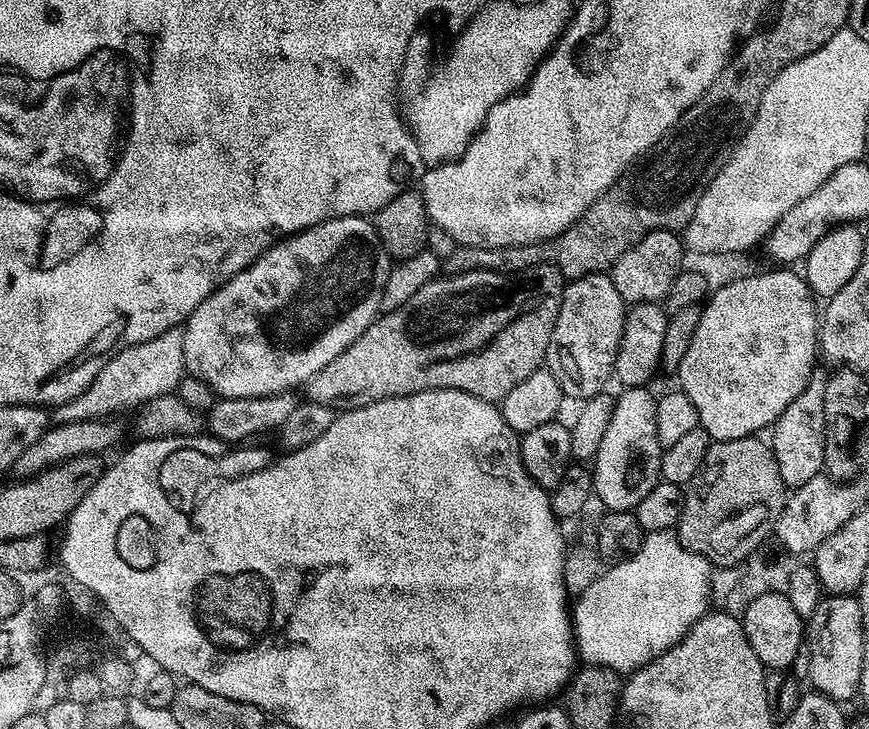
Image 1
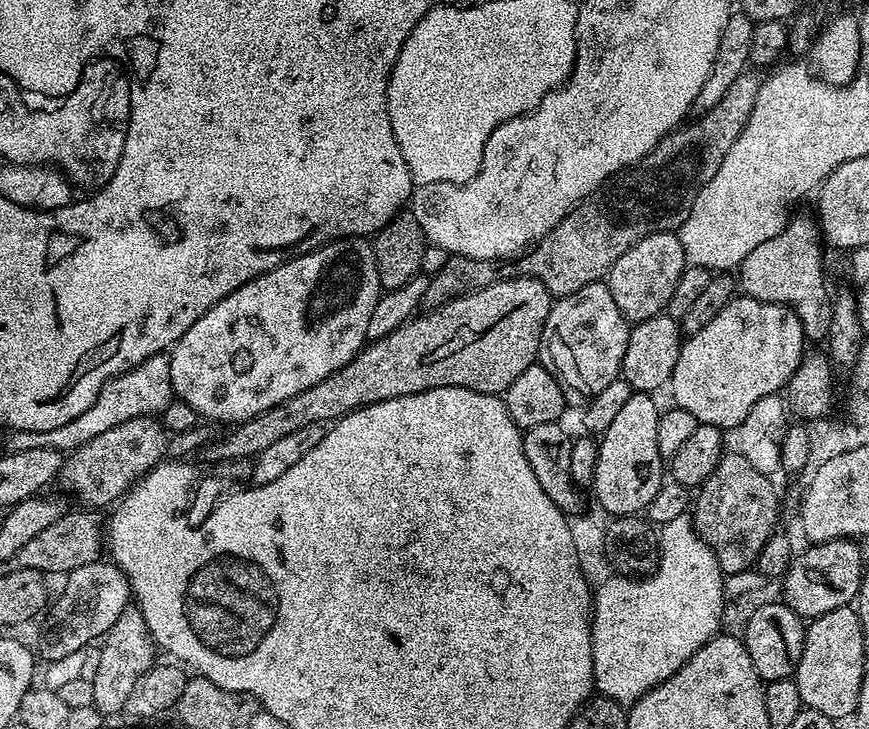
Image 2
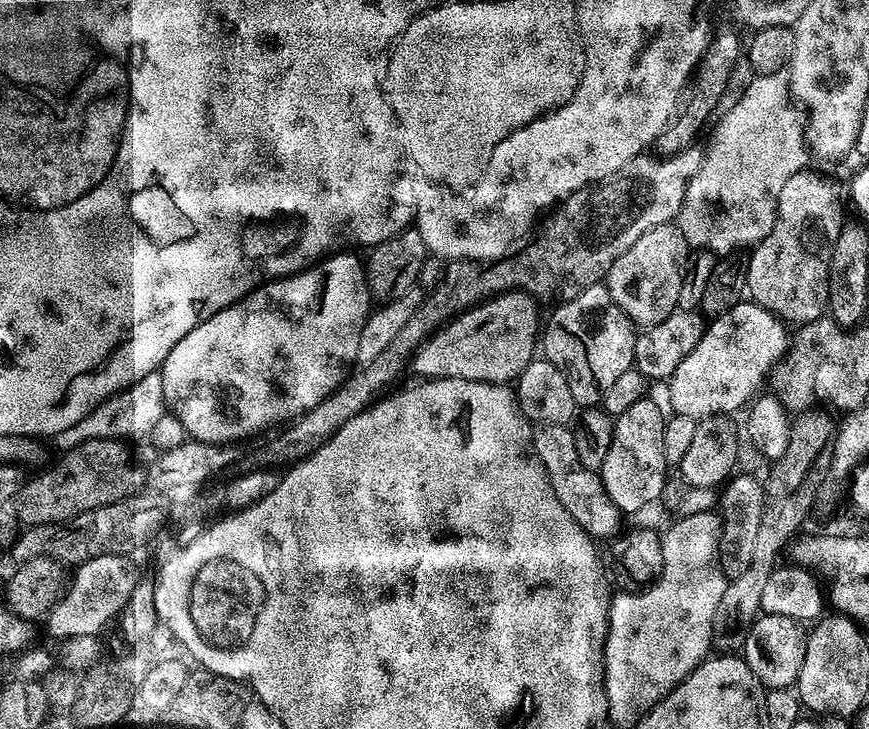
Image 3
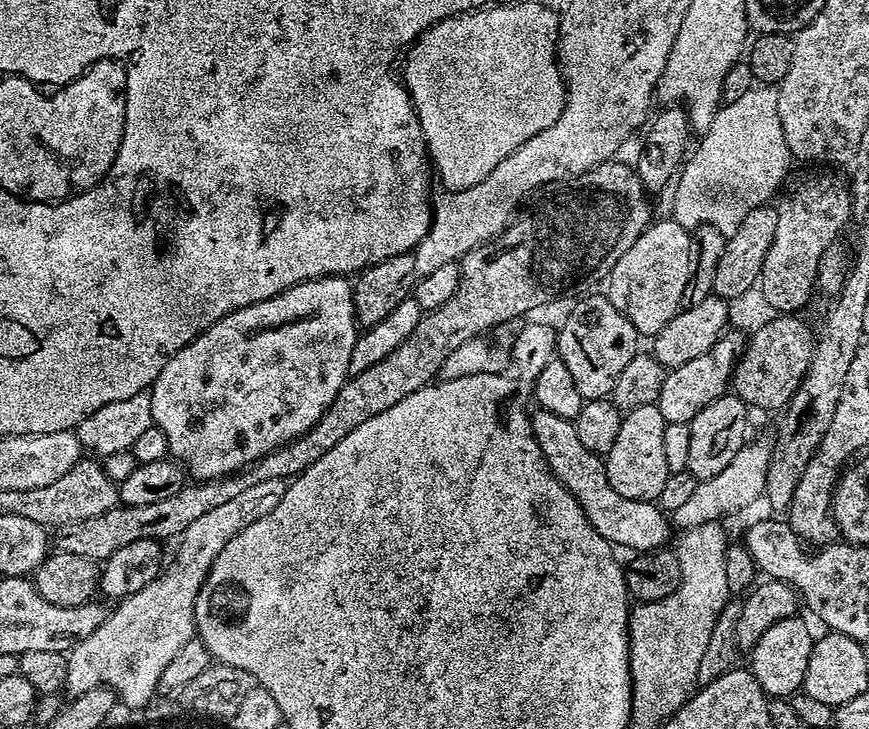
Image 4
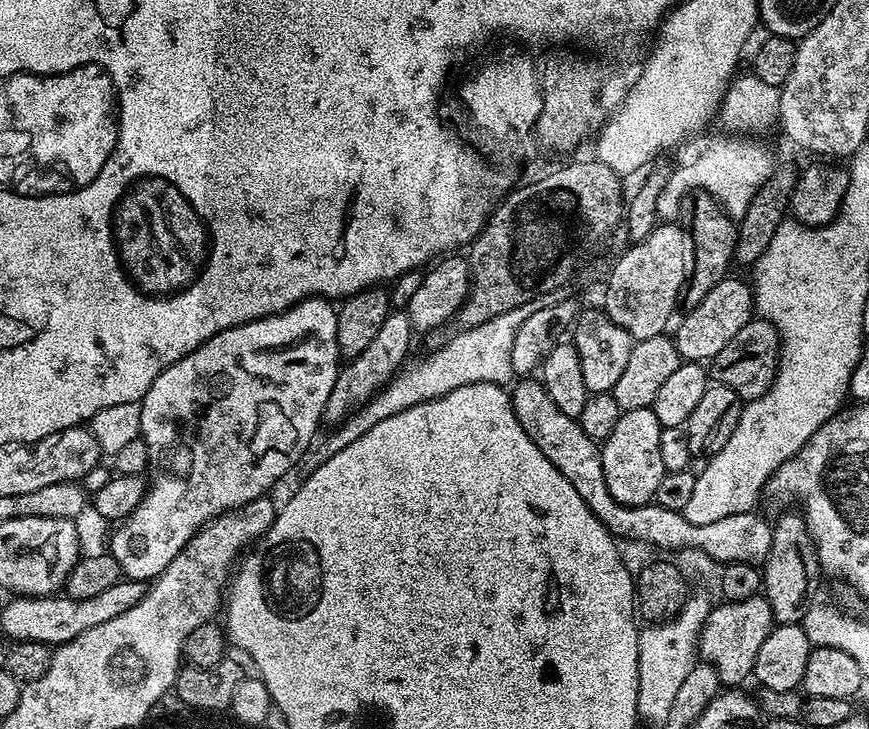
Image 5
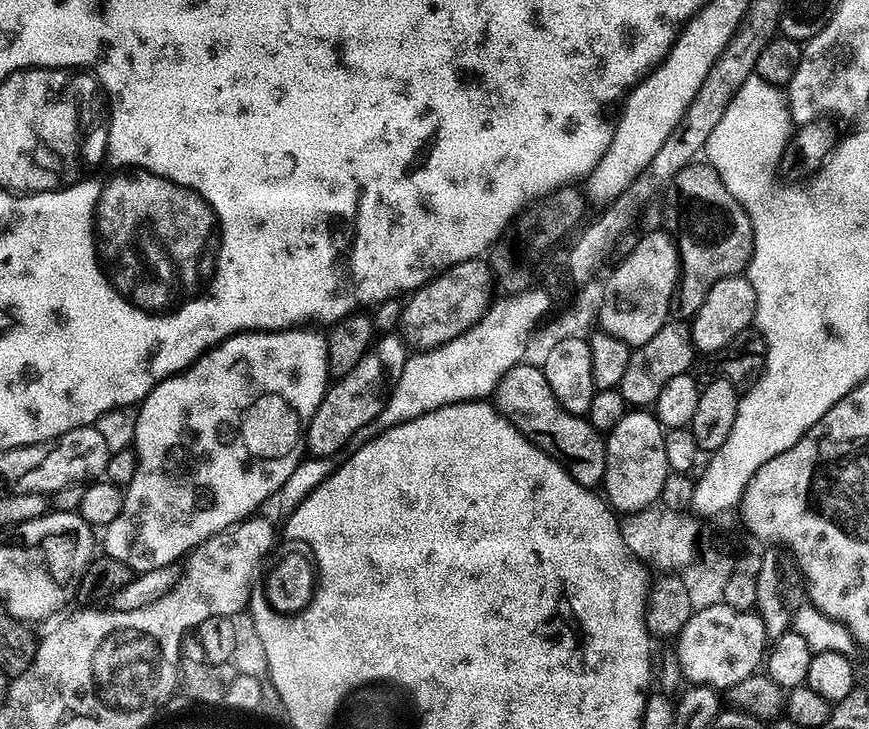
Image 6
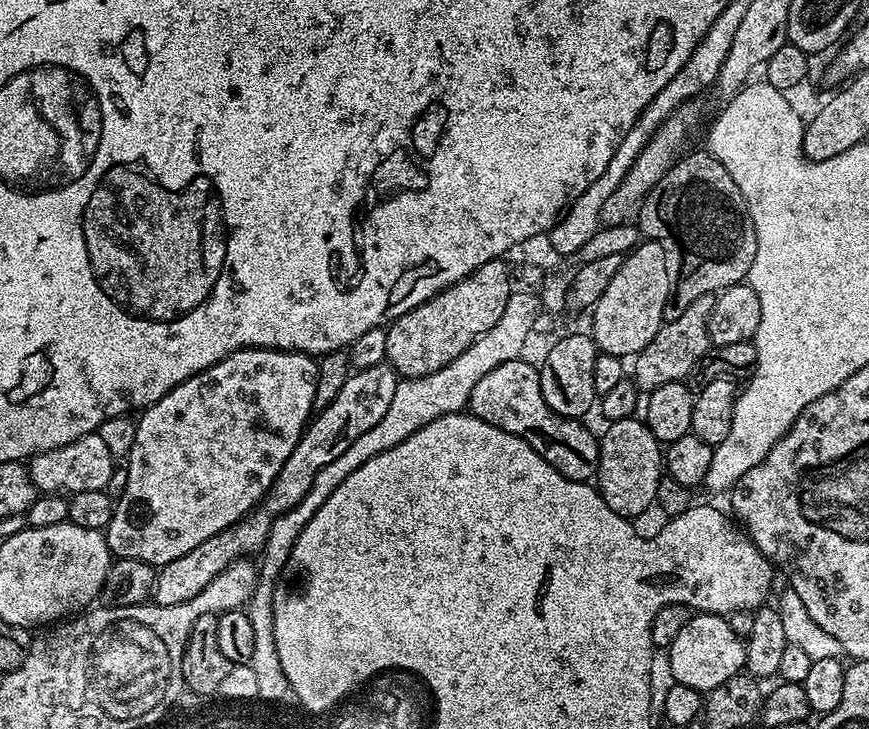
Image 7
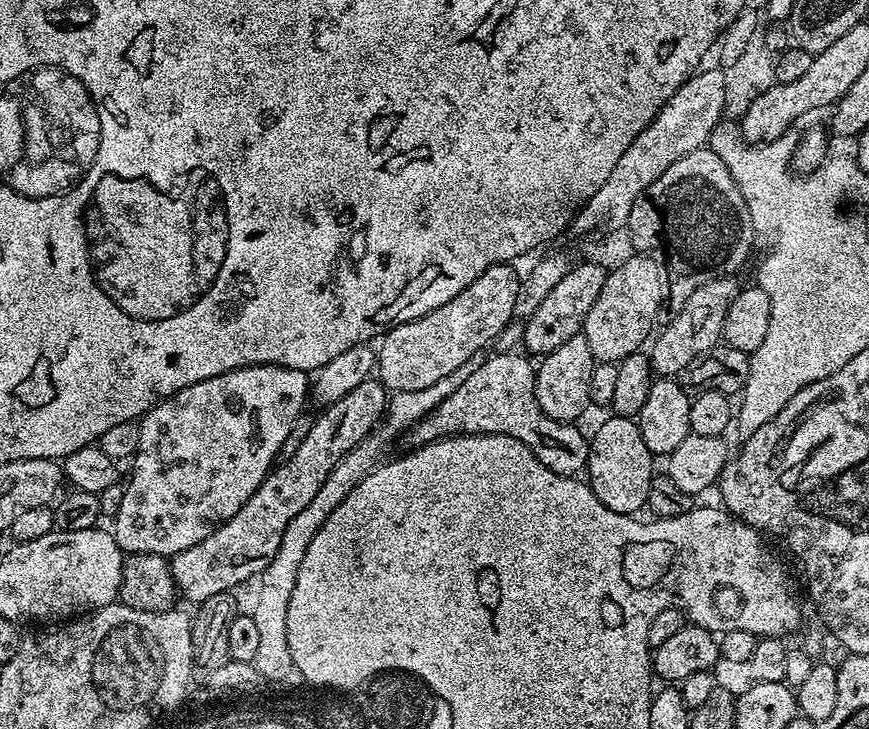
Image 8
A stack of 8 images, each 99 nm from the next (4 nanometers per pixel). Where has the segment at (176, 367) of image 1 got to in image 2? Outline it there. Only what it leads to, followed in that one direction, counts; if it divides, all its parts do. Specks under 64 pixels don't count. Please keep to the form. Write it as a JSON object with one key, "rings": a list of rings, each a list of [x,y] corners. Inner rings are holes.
{"rings":[[[161,354],[151,356],[135,364],[128,372],[108,380],[102,386],[98,398],[94,398],[94,406],[78,414],[74,422],[66,422],[66,426],[58,426],[55,430],[38,430],[37,432],[9,431],[7,451],[17,452],[27,448],[57,448],[65,454],[73,448],[90,442],[90,438],[98,438],[106,430],[114,430],[114,426],[122,426],[122,422],[130,422],[130,418],[139,416],[156,416],[174,399],[172,383],[170,382],[170,362],[168,356]]]}

